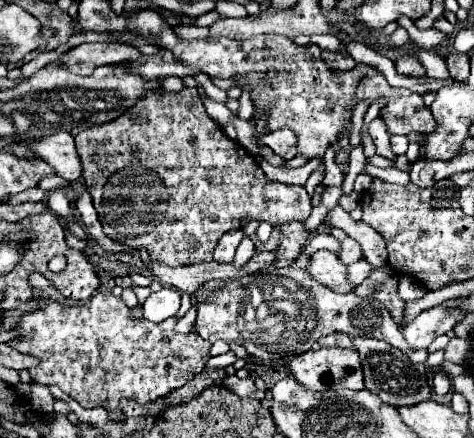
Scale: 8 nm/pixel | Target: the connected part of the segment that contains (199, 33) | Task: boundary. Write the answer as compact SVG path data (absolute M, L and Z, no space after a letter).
M177 26L173 28L173 31L175 34L184 40L194 40L194 39L199 39L199 40L205 40L207 36L209 36L209 30L208 27L199 27L199 26Z

